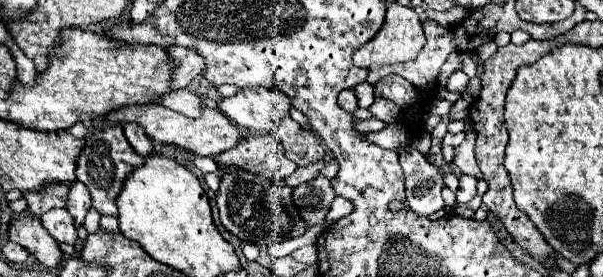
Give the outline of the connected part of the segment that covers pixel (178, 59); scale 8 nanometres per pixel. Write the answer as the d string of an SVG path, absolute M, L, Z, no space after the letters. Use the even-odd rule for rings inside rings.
M171 46L167 52L169 52L169 56L171 56L173 64L175 64L175 74L173 74L173 80L171 80L173 90L187 88L187 84L189 84L197 74L201 74L201 70L205 68L203 56L197 54L195 50L191 50L191 48Z

